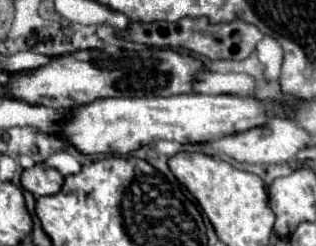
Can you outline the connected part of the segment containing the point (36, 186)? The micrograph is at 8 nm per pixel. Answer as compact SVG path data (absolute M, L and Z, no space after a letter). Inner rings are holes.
M36 163L34 167L22 171L22 187L38 197L58 193L62 183L64 177L56 169L48 167L46 163Z

